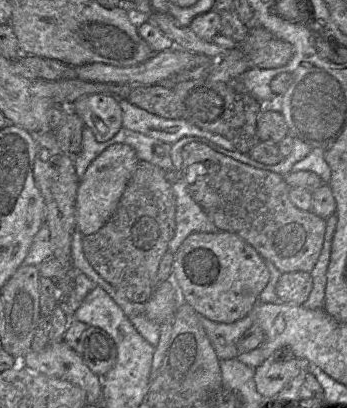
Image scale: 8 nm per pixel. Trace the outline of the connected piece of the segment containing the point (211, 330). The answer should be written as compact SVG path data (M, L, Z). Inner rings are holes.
M199 315L211 344L220 360L238 356L237 342L243 333L253 325L250 315L233 323L218 323Z

